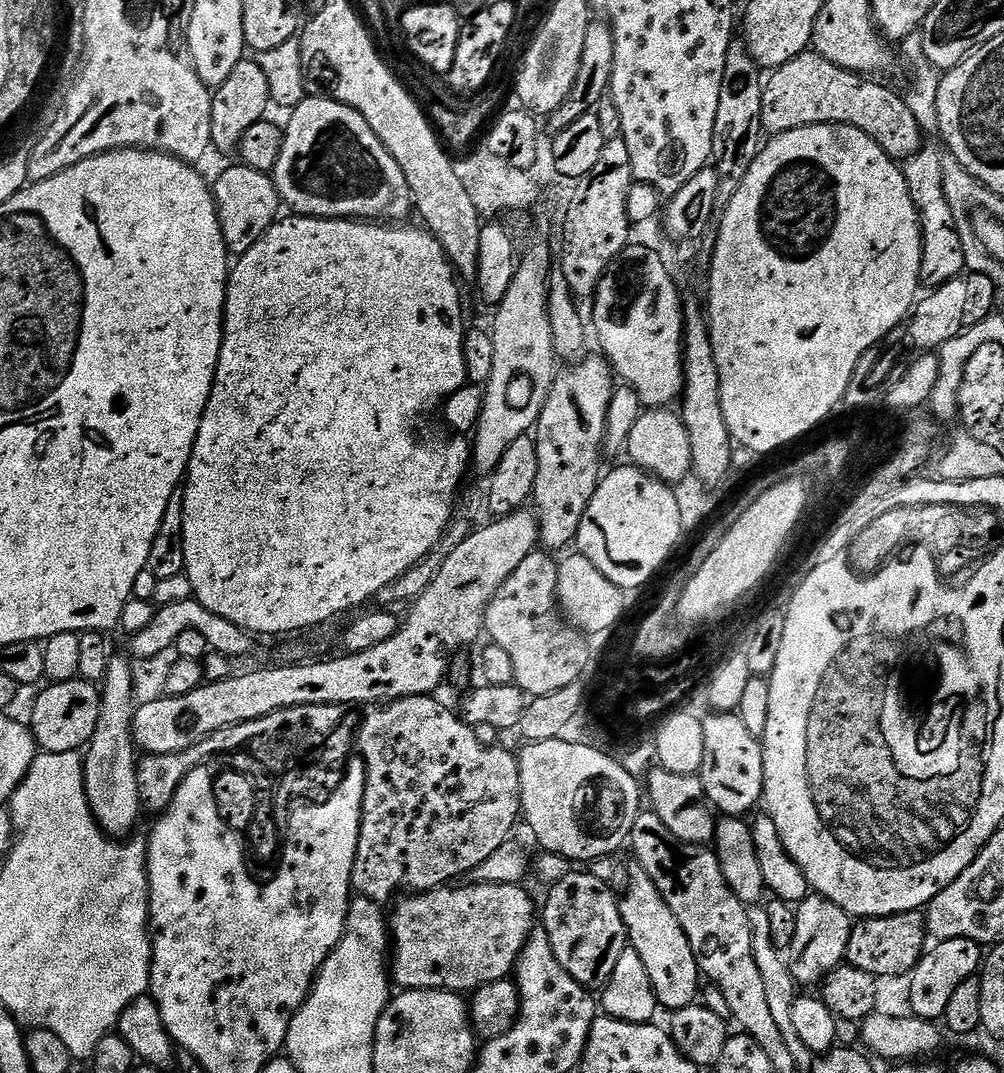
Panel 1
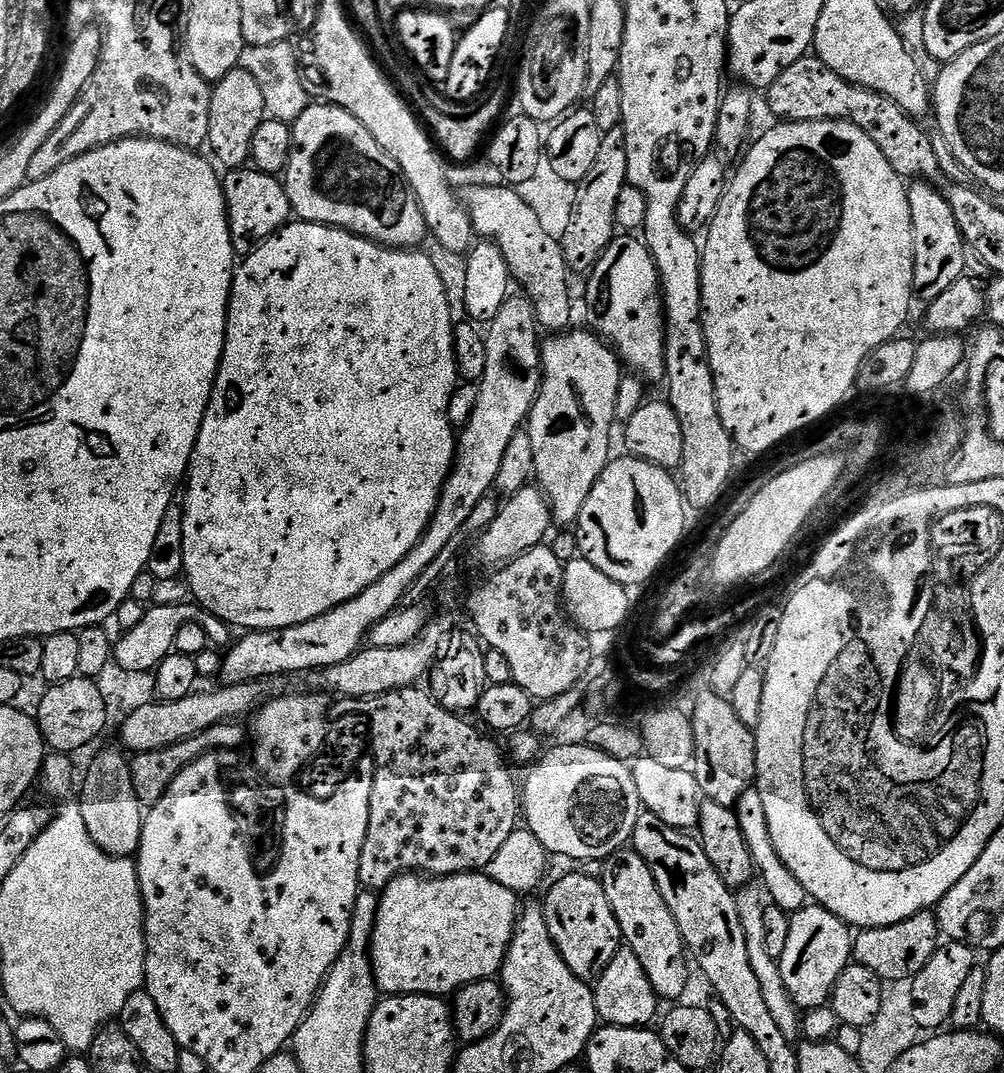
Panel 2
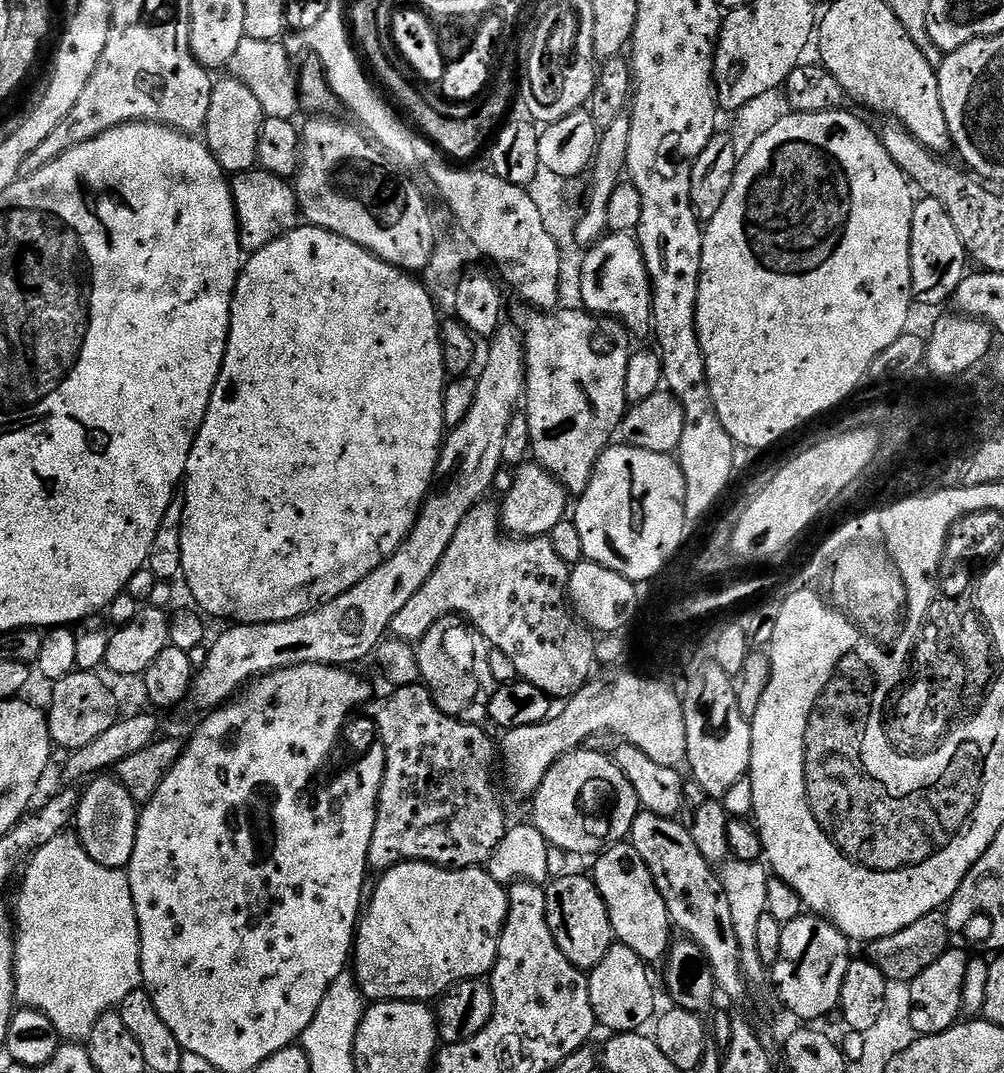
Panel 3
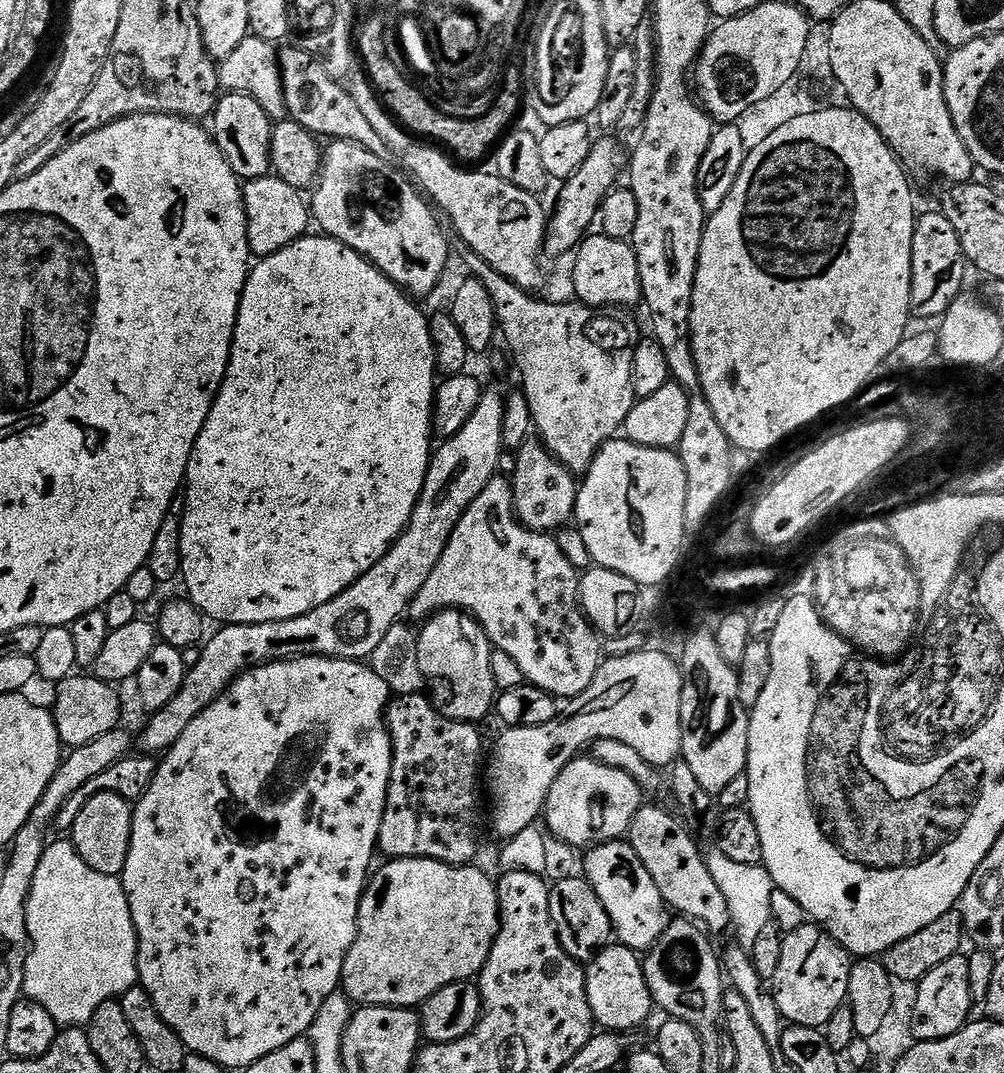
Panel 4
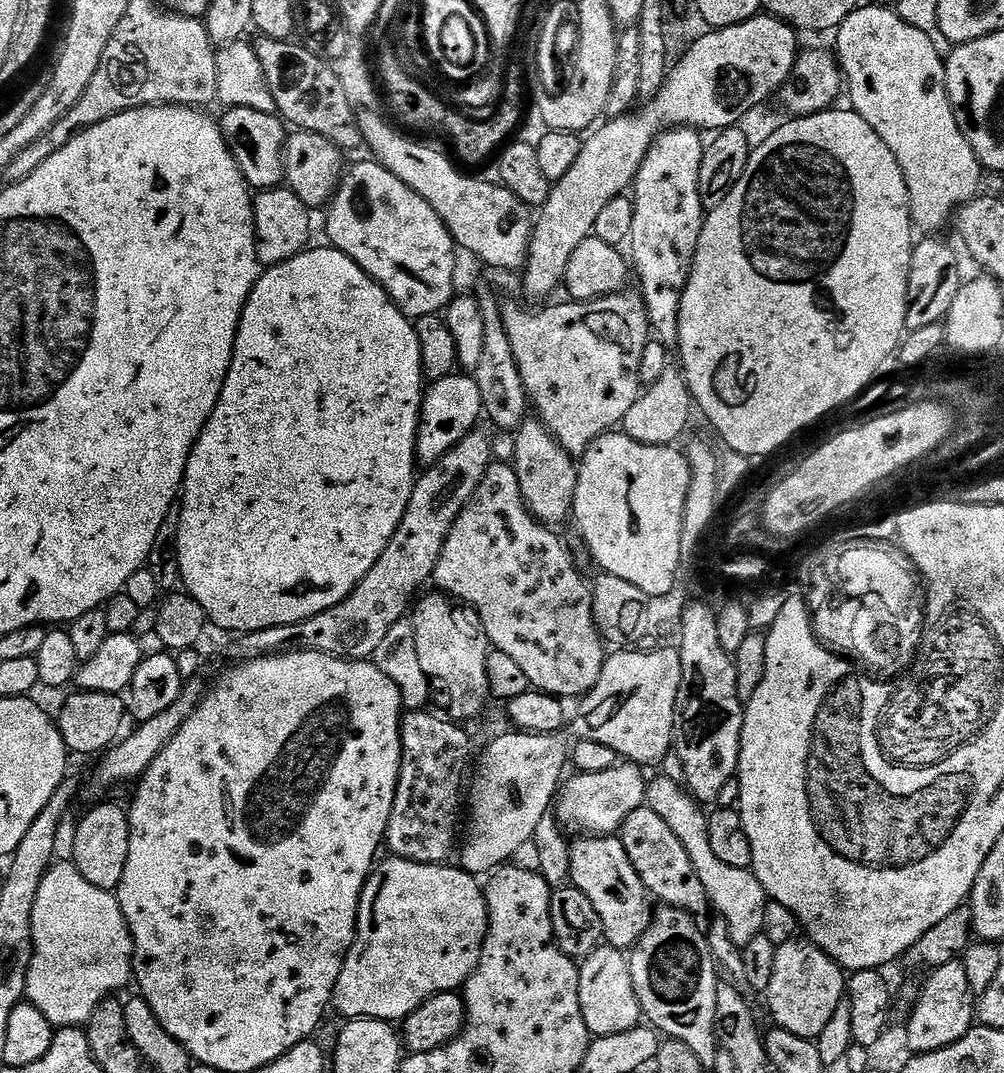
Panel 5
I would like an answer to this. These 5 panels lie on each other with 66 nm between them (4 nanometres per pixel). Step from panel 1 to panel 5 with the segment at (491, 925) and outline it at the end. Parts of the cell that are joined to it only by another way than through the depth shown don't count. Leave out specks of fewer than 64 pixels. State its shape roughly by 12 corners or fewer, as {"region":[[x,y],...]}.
{"region":[[373,867],[334,1004],[403,1022],[472,977],[488,898],[463,867]]}

